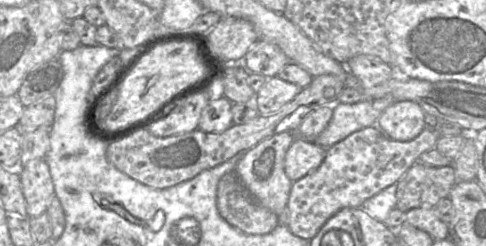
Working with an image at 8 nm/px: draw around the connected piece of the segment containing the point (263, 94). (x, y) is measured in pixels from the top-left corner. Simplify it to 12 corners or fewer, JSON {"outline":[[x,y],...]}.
{"outline":[[277,76],[256,93],[256,109],[274,113],[301,89]]}

